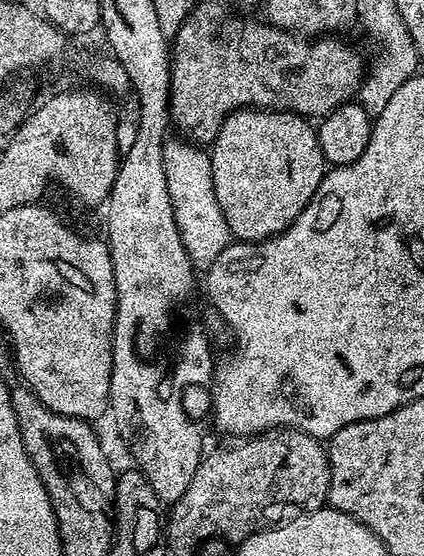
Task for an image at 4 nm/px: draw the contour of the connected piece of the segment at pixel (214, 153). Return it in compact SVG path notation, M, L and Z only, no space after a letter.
M233 111L214 136L209 153L220 213L224 213L231 236L247 243L271 239L291 227L328 170L315 124L293 111Z

